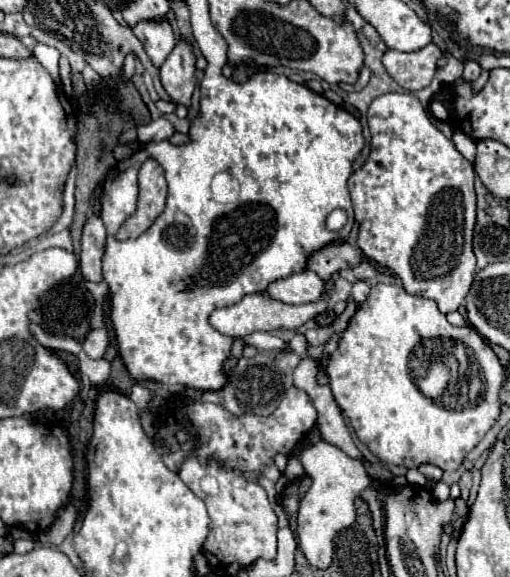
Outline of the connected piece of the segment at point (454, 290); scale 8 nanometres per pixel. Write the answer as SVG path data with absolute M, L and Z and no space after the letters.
M386 93L376 97L368 109L368 127L372 135L370 155L348 179L358 223L358 247L370 261L390 269L408 293L436 301L442 313L456 311L476 273L476 257L472 251L476 225L474 167L432 125L422 103L412 93Z

